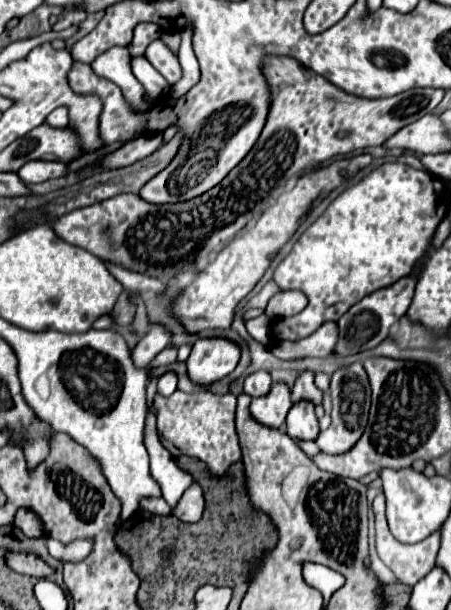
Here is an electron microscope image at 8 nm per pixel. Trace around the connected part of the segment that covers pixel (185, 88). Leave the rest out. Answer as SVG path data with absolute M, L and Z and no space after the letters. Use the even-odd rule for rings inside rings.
M185 28L181 30L181 48L179 48L179 64L181 64L181 70L183 70L183 76L177 84L171 86L171 92L169 96L173 98L179 98L183 94L187 94L197 82L199 82L199 64L197 64L197 58L193 54L193 48L191 48L191 30Z

